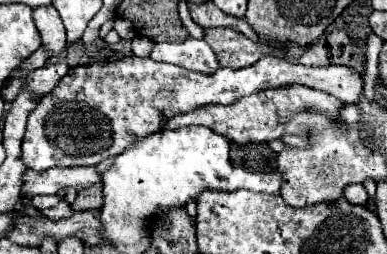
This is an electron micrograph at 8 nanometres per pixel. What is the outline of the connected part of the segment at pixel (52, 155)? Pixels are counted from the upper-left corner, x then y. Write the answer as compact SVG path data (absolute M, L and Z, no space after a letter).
M266 54L256 64L232 70L232 68L218 68L214 74L200 74L192 72L174 64L156 62L152 58L122 58L120 62L92 62L88 66L70 68L68 74L60 80L52 94L42 98L36 110L28 116L26 136L22 142L22 162L32 170L48 170L48 168L68 168L68 166L96 166L106 158L114 158L122 154L122 150L134 146L136 140L146 138L154 132L160 132L166 122L178 114L192 112L206 104L228 105L242 96L250 96L258 90L280 88L286 84L304 84L316 90L324 90L334 94L346 104L358 104L362 98L362 76L348 66L302 66L290 64L284 58L276 58Z

